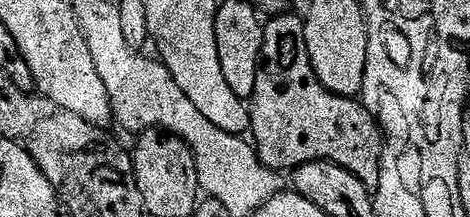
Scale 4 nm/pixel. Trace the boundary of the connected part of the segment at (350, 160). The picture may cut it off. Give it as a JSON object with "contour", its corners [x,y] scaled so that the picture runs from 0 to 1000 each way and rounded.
{"contour":[[[583,74],[557,143],[557,263],[540,392],[540,447],[530,502],[538,668],[553,742],[577,783],[617,793],[657,747],[704,747],[755,802],[768,839],[785,843],[800,802],[800,548],[768,465],[726,452],[691,415],[668,346],[660,267],[647,226],[645,88]]]}

